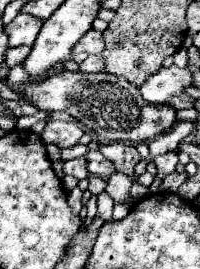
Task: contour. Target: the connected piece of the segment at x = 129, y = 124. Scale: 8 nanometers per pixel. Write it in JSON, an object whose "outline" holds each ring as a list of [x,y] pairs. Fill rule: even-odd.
{"outline":[[[61,71],[43,79],[41,83],[27,83],[21,91],[21,97],[35,105],[41,111],[65,111],[75,117],[79,123],[95,131],[107,143],[129,141],[133,145],[155,139],[165,133],[175,123],[175,109],[167,105],[145,103],[137,87],[133,87],[127,79],[109,73],[71,73]]]}

